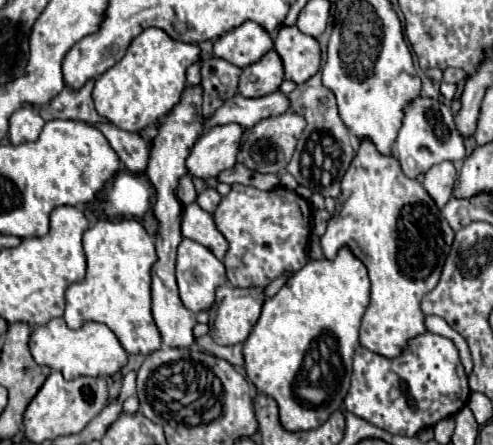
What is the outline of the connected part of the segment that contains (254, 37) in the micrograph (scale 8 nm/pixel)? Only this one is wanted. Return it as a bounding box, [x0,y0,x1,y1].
[214,22,274,68]

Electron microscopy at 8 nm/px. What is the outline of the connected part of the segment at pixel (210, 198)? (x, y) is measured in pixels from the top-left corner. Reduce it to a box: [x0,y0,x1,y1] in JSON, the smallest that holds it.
[198,188,222,214]

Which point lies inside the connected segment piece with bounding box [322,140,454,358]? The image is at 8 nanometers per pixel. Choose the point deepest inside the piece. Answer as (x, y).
(388, 221)

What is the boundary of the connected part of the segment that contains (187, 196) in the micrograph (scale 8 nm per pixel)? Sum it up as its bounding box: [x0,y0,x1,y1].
[178,176,196,206]

